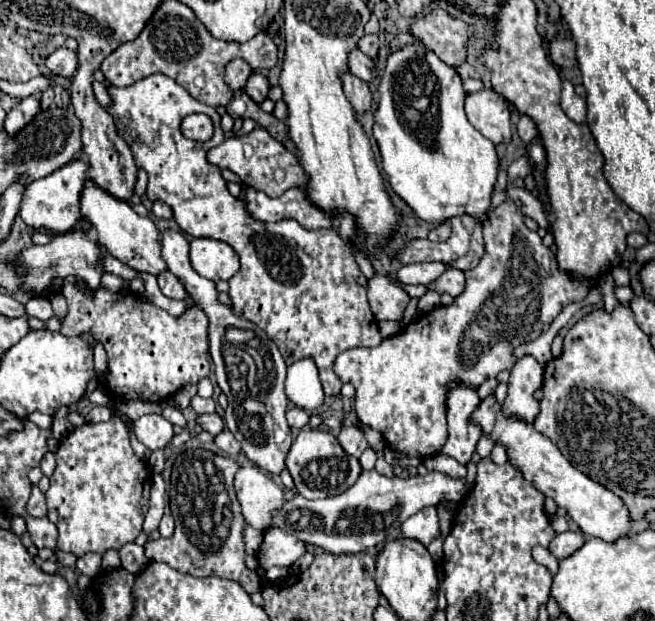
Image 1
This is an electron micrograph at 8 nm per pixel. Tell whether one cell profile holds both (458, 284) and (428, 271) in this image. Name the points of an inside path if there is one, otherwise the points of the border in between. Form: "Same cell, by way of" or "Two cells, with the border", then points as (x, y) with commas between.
Two cells, with the border (425, 285), (434, 282), (437, 278), (439, 278), (441, 274), (443, 274), (443, 272), (446, 272), (448, 269), (450, 269), (450, 267)

